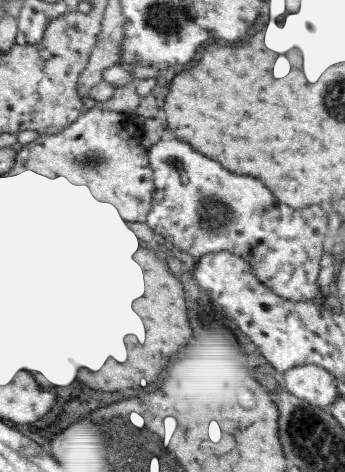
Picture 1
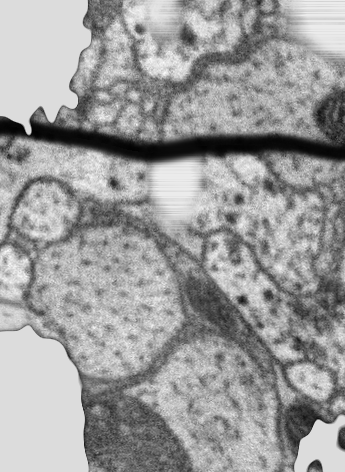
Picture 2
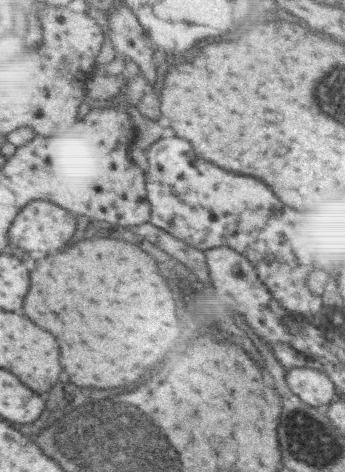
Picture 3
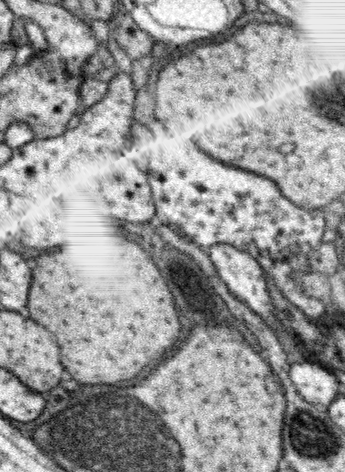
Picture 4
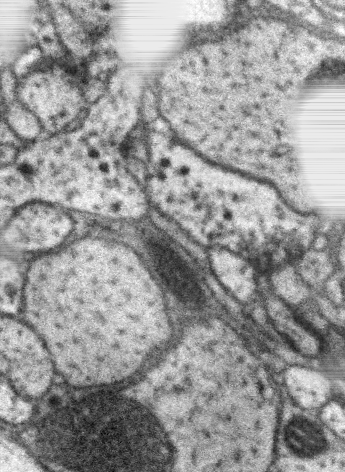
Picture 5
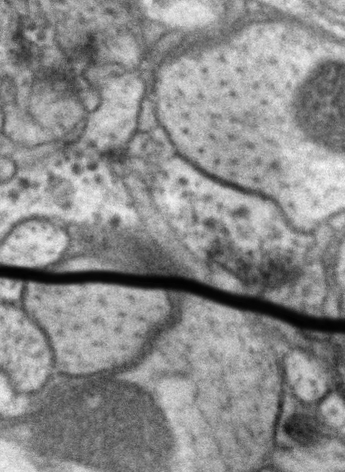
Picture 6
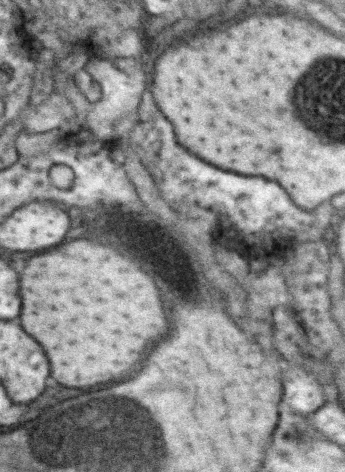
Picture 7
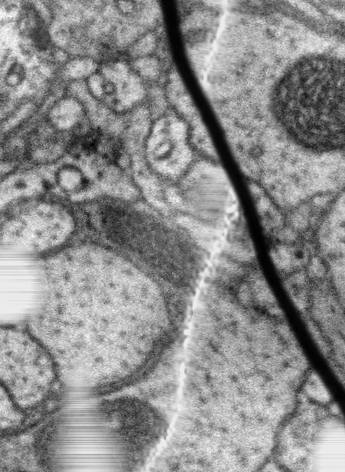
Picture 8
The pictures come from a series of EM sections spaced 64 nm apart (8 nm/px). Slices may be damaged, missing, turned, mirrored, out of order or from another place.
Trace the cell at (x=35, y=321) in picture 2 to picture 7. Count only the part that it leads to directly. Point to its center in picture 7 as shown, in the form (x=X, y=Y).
(x=17, y=361)

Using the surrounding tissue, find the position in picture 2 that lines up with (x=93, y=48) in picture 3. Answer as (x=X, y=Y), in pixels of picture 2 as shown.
(x=92, y=70)

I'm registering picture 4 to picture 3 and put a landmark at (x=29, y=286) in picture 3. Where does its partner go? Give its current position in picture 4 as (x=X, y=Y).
(x=34, y=283)

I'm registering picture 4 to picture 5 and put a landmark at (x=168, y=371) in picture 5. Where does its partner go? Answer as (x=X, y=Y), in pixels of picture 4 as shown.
(x=173, y=368)

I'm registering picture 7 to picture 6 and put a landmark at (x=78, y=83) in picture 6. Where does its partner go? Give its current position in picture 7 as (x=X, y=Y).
(x=79, y=75)

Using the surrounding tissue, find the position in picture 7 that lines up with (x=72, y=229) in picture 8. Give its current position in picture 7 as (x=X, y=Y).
(x=65, y=226)

